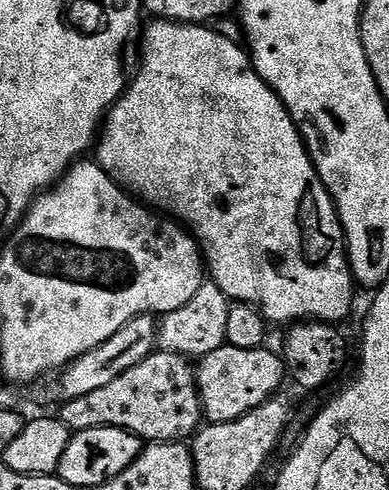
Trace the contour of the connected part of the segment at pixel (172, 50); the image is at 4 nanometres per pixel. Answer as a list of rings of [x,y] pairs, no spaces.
[[[155,19],[154,24],[147,23],[142,36],[142,69],[138,73],[133,73],[132,79],[127,83],[125,92],[122,97],[114,103],[110,108],[110,113],[106,115],[106,119],[100,129],[100,135],[96,141],[96,163],[99,164],[108,175],[121,188],[126,189],[131,196],[137,198],[141,203],[147,206],[153,206],[159,213],[165,214],[167,217],[173,218],[175,221],[181,222],[188,229],[191,236],[198,241],[198,246],[202,250],[202,258],[204,261],[205,271],[208,273],[209,279],[214,281],[216,286],[220,288],[231,302],[240,304],[250,304],[257,312],[265,318],[271,325],[282,324],[281,326],[289,326],[295,322],[308,320],[317,320],[319,322],[339,322],[354,308],[354,288],[356,289],[356,281],[354,275],[350,272],[350,257],[346,255],[346,231],[342,229],[342,223],[338,217],[338,208],[334,204],[333,198],[328,194],[328,190],[324,186],[324,182],[320,182],[318,172],[314,168],[314,163],[310,160],[310,152],[306,148],[305,142],[302,141],[302,136],[298,132],[298,128],[292,122],[292,118],[288,114],[288,110],[280,102],[280,98],[271,90],[271,88],[258,77],[250,63],[249,51],[242,44],[233,44],[228,42],[228,38],[224,38],[217,30],[210,26],[200,24],[175,24],[173,20]]]

